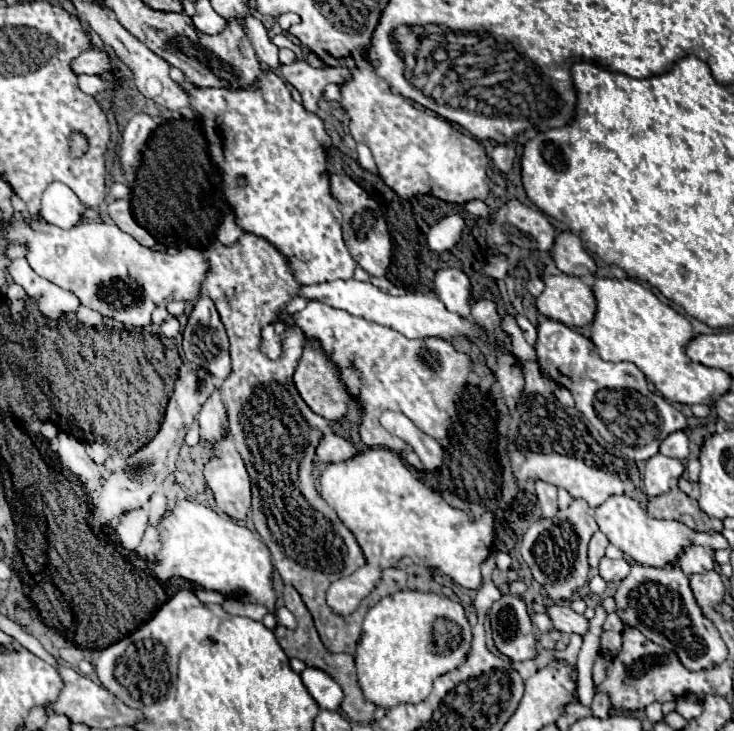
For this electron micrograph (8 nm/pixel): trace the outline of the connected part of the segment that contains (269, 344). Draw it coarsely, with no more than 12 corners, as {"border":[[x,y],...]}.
{"border":[[284,324],[262,330],[262,350],[270,358],[280,356],[280,336]]}

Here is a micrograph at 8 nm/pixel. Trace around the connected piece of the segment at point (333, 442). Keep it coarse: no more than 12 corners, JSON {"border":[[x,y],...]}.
{"border":[[324,436],[316,448],[318,462],[348,460],[358,450],[344,438]]}

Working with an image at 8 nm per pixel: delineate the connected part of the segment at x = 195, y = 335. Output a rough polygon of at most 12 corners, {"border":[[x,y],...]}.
{"border":[[206,294],[182,336],[196,368],[230,374],[226,328]]}

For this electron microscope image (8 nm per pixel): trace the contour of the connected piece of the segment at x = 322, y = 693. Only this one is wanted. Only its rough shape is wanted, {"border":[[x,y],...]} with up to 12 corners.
{"border":[[308,666],[300,676],[322,710],[340,708],[344,692],[332,676]]}

